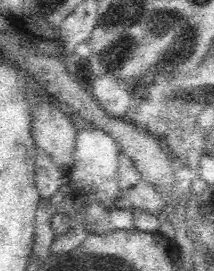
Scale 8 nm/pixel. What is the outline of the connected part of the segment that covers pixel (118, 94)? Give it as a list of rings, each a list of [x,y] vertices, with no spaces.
[[[100,75],[90,78],[87,85],[91,88],[91,94],[103,111],[114,118],[126,118],[132,105],[131,92],[127,90],[125,83],[111,75]]]

